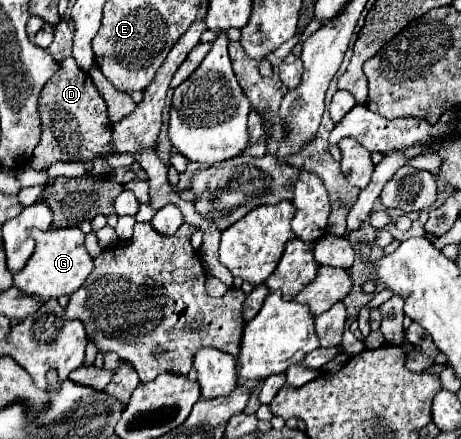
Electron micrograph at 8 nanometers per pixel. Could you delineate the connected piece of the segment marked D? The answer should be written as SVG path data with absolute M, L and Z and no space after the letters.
M73 57L61 61L61 71L45 85L39 103L41 113L41 143L35 147L29 165L37 171L49 169L53 163L91 163L89 175L93 179L107 179L111 169L105 159L117 153L111 145L111 121L107 117L107 105L93 85L91 77L81 71Z

